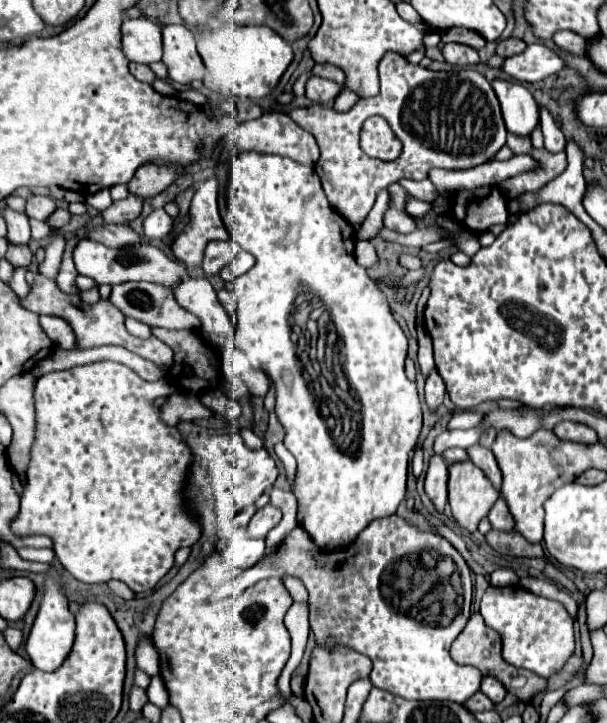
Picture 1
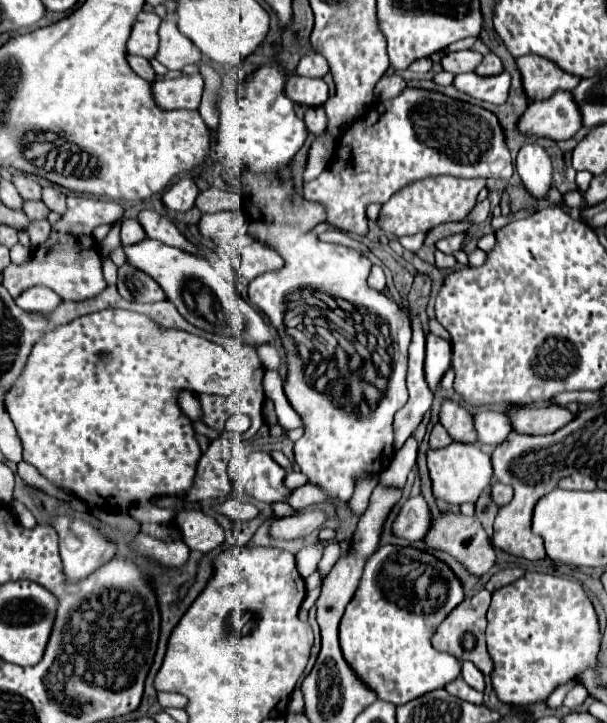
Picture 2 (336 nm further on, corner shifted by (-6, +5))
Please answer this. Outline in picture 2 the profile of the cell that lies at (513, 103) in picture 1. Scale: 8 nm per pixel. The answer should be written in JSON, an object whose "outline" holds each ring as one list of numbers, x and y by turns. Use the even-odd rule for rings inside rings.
{"outline":[[527,142,517,154,517,172,523,180,523,186,533,198,543,198,553,184,551,178,551,158,543,146,537,142]]}

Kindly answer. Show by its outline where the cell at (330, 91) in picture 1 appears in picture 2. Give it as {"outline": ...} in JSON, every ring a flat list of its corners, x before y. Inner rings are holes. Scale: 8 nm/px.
{"outline":[[293,74,285,86,287,96,293,102,305,102,307,106,323,106,329,98,329,88,325,80,319,78,303,78]]}

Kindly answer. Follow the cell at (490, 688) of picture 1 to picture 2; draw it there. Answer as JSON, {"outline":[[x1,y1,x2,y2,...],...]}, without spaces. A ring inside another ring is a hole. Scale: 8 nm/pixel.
{"outline":[[461,662,461,678,475,690,485,690,485,676,473,662]]}

